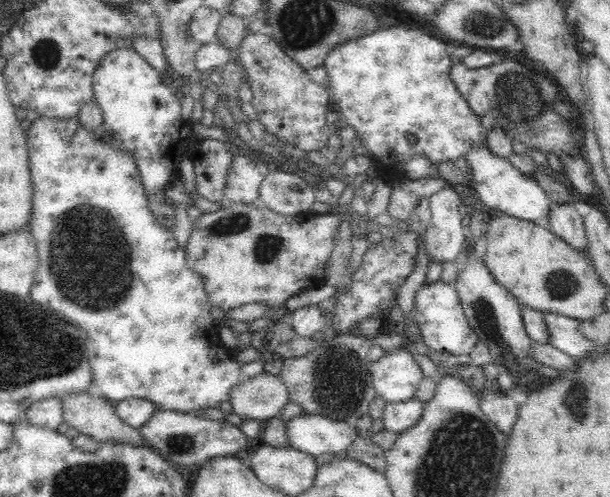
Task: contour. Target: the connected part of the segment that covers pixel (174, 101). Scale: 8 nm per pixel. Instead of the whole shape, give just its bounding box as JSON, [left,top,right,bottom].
[93,48,196,197]

